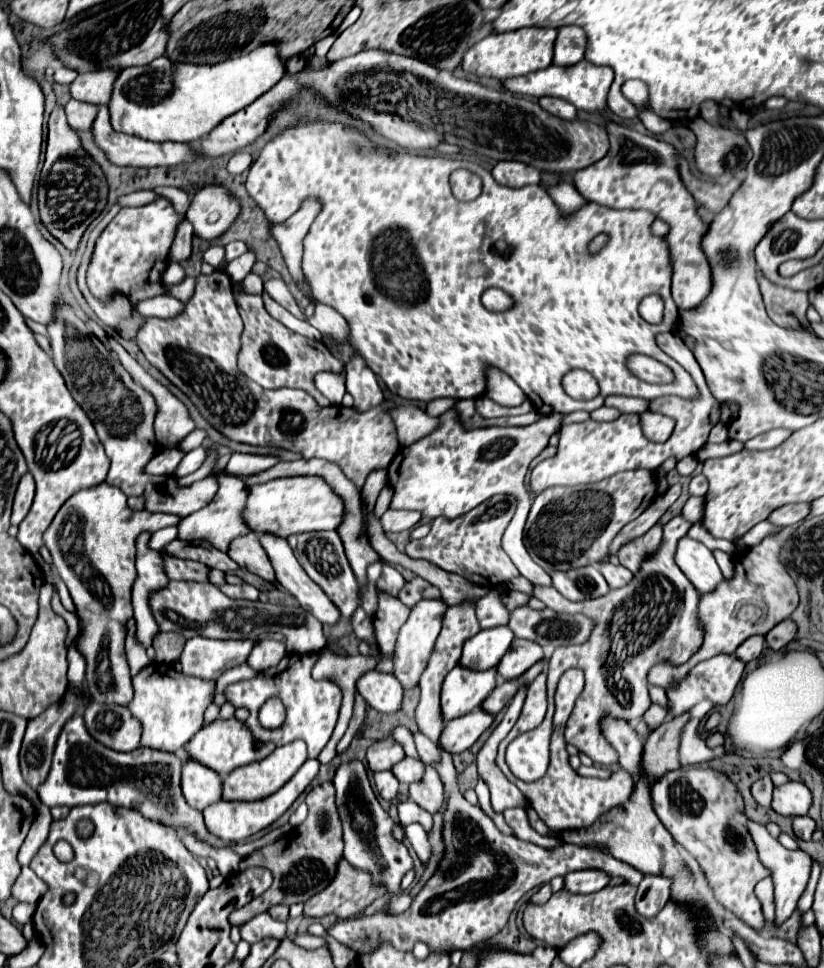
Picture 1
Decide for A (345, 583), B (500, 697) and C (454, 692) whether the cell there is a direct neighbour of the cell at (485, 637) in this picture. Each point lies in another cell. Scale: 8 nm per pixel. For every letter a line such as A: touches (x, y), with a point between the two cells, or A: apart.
A: apart
B: apart
C: touches (475, 670)

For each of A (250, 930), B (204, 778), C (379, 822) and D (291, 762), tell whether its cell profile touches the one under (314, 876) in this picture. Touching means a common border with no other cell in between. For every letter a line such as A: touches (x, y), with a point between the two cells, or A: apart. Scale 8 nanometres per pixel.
A: touches (253, 916)
B: apart
C: touches (338, 815)
D: apart

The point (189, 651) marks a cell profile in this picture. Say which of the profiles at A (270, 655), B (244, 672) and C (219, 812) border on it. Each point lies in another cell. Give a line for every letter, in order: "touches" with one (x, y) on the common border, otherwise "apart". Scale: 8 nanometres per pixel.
A: touches (251, 651)
B: touches (230, 668)
C: apart

